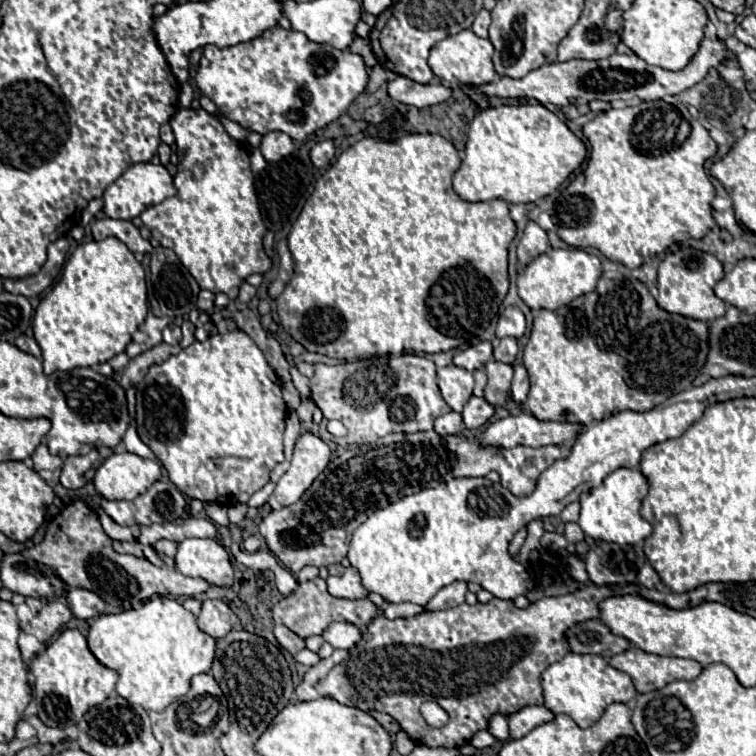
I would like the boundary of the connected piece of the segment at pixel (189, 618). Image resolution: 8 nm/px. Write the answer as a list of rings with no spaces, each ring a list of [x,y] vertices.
[[[155,597],[139,609],[117,615],[99,615],[87,633],[91,653],[119,673],[117,693],[147,711],[163,711],[191,689],[191,677],[209,673],[215,657],[215,639],[197,627],[197,619],[169,597]]]

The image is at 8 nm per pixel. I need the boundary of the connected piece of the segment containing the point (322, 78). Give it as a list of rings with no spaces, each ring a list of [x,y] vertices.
[[[271,27],[253,41],[239,43],[233,47],[219,49],[215,45],[203,47],[203,55],[197,71],[197,85],[203,95],[207,95],[217,109],[231,121],[237,121],[247,131],[263,135],[263,131],[283,131],[291,139],[303,141],[317,129],[323,129],[339,115],[343,115],[349,105],[363,93],[367,85],[367,67],[361,55],[351,51],[335,49],[329,43],[309,41],[303,33],[283,27]]]

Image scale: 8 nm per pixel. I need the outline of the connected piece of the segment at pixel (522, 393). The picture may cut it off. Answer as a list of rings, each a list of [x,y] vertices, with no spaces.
[[[513,365],[515,367],[515,377],[513,377],[513,385],[511,385],[511,399],[521,405],[527,399],[529,393],[529,377],[523,365]]]

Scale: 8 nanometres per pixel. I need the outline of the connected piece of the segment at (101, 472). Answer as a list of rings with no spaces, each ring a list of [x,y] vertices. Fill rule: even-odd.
[[[123,451],[107,457],[93,477],[95,491],[109,501],[135,499],[151,483],[161,479],[161,465],[151,459],[143,459],[135,453]]]

